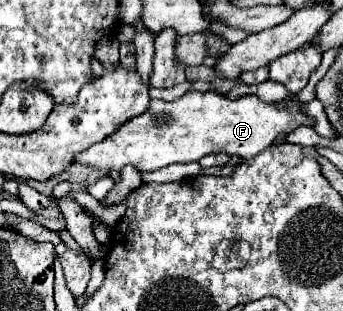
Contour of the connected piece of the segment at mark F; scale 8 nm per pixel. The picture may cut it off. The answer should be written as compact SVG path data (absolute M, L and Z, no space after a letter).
M187 92L175 102L151 102L147 112L131 118L113 136L105 138L101 144L93 144L75 160L103 170L115 168L117 172L127 164L151 172L169 164L199 162L203 156L219 152L245 160L299 126L315 126L315 120L301 110L301 102L297 100L275 106L261 102L257 96L229 100L217 92Z

